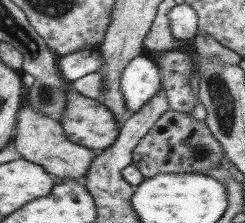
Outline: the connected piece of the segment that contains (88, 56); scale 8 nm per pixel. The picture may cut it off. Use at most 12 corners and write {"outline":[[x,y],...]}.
{"outline":[[98,48],[58,57],[59,75],[69,84],[97,72],[102,64]]}

